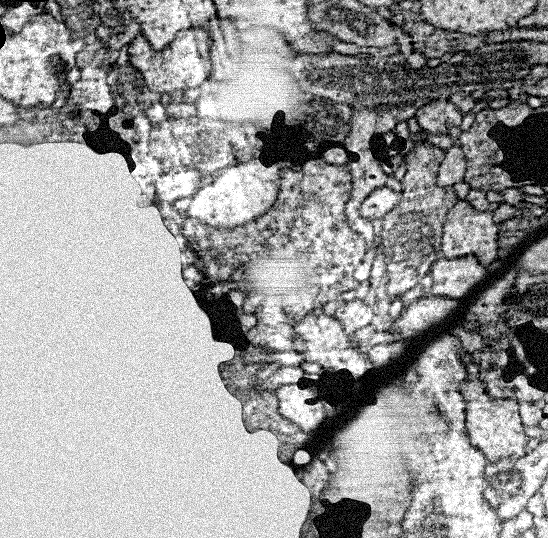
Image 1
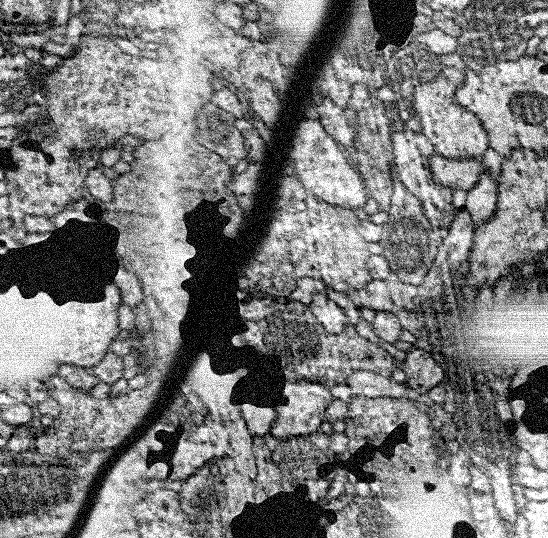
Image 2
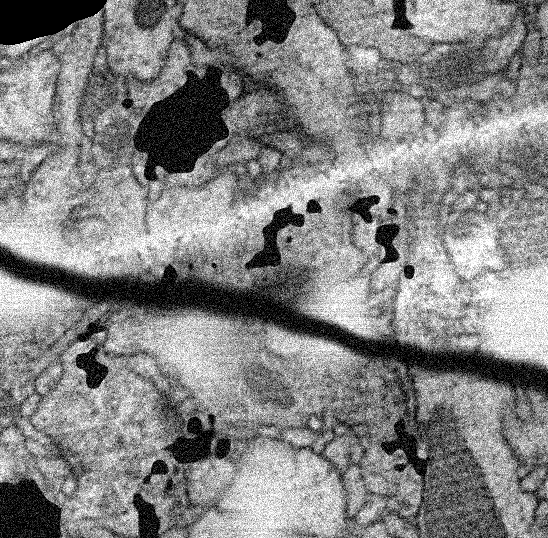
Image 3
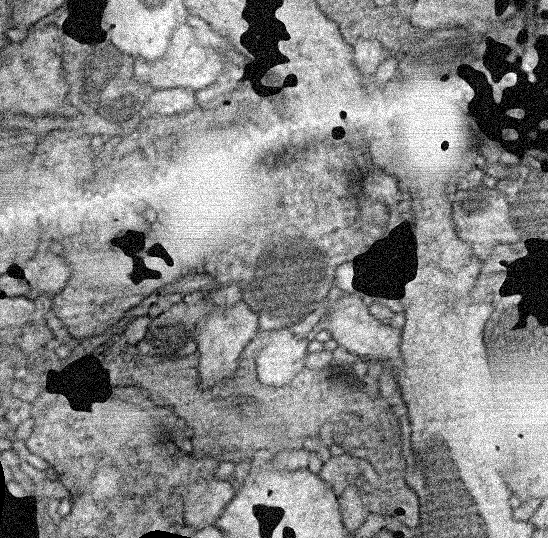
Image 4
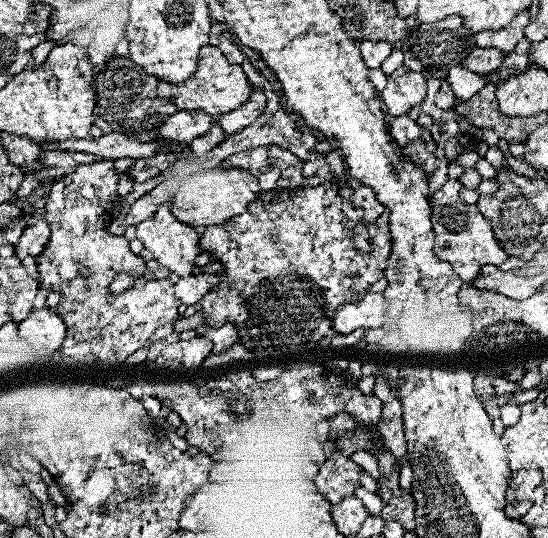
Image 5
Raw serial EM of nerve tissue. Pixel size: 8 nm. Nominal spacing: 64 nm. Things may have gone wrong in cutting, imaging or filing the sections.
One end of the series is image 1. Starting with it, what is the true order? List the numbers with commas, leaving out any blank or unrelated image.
1, 2, 3, 4, 5

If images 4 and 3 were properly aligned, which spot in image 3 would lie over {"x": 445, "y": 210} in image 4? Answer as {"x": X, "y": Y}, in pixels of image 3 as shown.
{"x": 438, "y": 231}

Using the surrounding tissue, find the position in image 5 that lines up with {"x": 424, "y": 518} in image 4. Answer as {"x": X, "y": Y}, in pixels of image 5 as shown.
{"x": 418, "y": 522}

